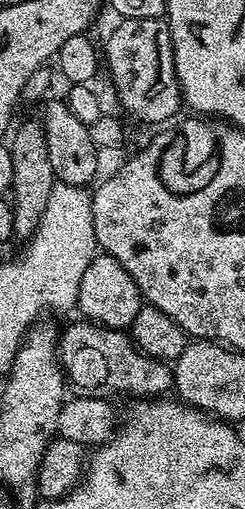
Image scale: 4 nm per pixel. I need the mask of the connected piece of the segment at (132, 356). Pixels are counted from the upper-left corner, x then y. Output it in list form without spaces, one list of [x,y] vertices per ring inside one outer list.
[[[76,319],[76,322],[60,333],[60,364],[64,376],[70,382],[73,390],[83,391],[88,395],[101,392],[103,385],[109,385],[116,393],[129,393],[132,399],[160,399],[173,392],[172,365],[166,361],[159,361],[147,357],[142,350],[137,349],[135,341],[123,329],[107,329],[104,325],[97,325],[87,319]]]

